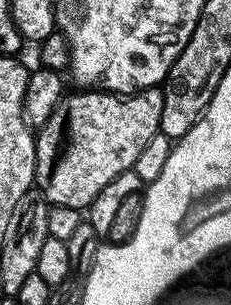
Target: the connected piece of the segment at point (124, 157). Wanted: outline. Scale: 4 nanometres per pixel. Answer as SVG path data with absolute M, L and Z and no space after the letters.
M78 88L72 92L72 100L68 100L66 112L70 116L72 140L78 138L80 140L78 144L84 148L54 148L52 160L34 162L34 176L41 197L50 206L85 211L92 204L92 200L96 200L96 196L104 192L104 187L112 184L112 180L116 180L116 176L120 176L125 170L133 170L136 156L140 156L144 144L148 144L148 140L152 140L152 136L160 132L158 125L160 116L164 112L164 96L158 88L139 90L136 94L109 94L107 90Z

